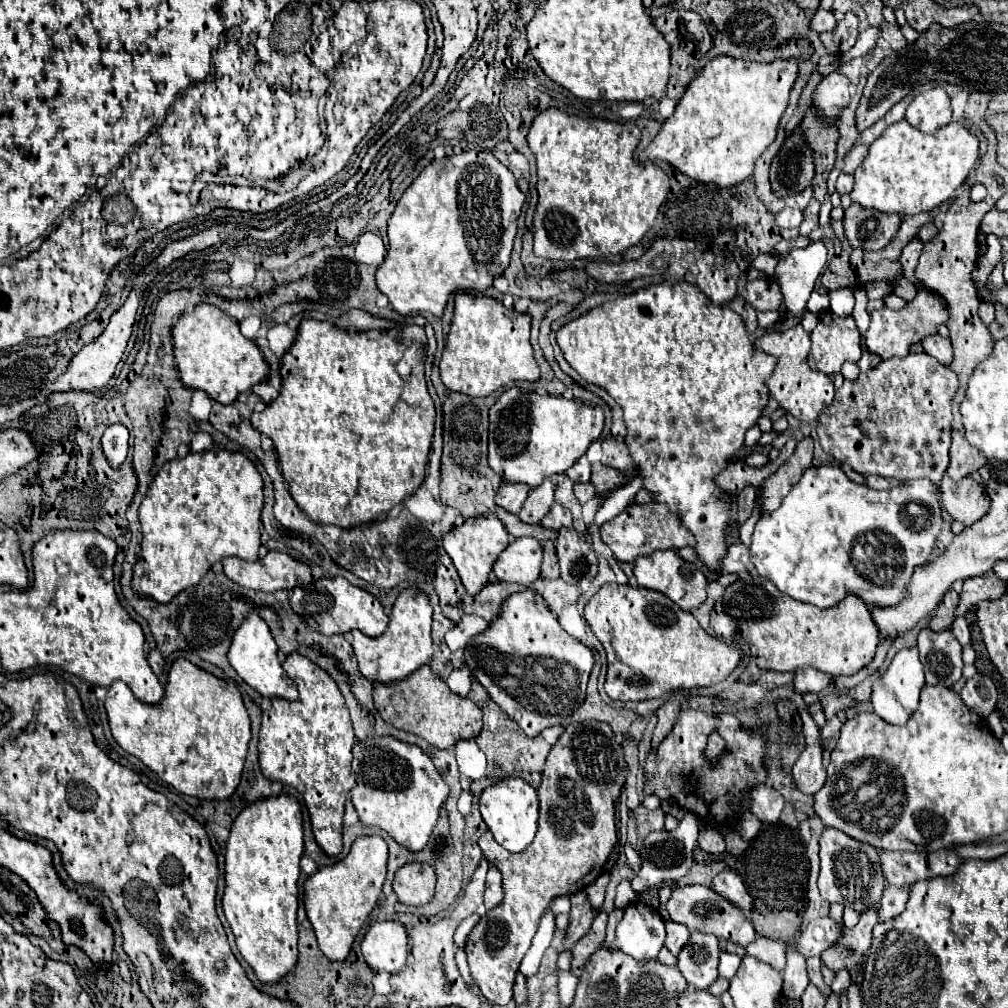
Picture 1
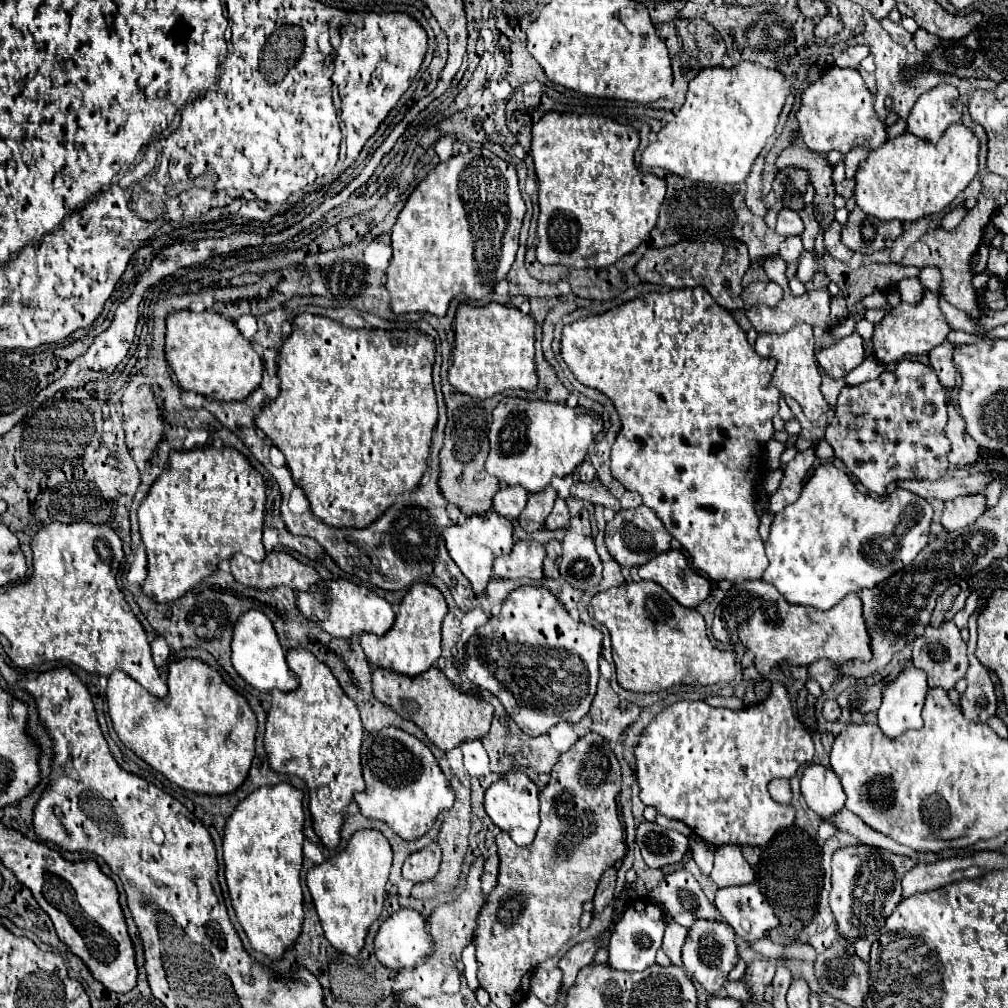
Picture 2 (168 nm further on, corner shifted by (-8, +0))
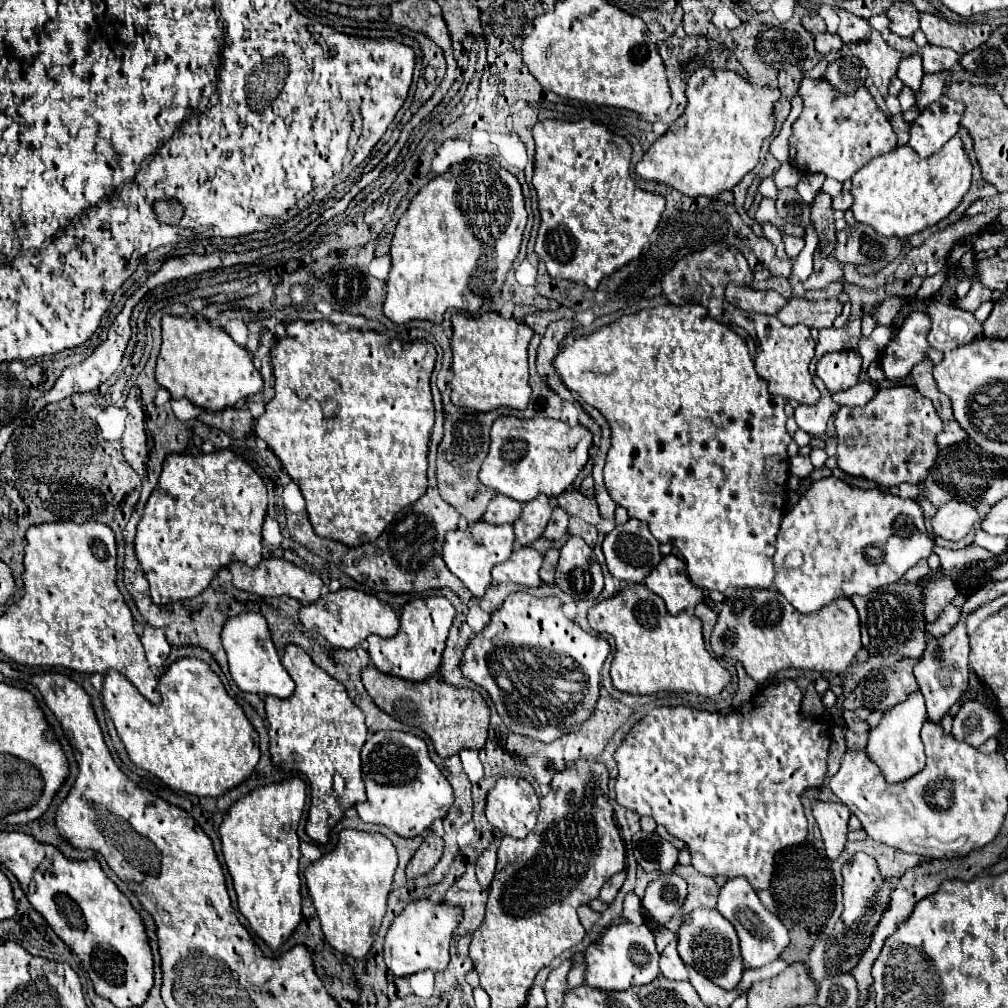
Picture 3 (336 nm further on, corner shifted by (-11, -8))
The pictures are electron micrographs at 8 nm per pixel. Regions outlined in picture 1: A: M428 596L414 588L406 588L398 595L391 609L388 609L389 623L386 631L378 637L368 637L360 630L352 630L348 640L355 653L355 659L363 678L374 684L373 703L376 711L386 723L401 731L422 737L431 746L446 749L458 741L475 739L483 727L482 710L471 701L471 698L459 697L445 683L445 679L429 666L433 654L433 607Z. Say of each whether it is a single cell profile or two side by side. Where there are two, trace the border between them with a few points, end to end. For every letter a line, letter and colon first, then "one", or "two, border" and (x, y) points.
A: two, border (428, 665), (423, 664), (400, 680), (374, 684)

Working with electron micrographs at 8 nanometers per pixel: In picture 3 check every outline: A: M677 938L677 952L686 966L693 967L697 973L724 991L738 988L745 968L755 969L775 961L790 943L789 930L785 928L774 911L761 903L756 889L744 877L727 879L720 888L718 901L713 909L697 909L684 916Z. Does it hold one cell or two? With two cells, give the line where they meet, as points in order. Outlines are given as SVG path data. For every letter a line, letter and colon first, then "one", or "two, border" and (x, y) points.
A: two, border (714, 908), (732, 925), (739, 942), (741, 960), (745, 967)

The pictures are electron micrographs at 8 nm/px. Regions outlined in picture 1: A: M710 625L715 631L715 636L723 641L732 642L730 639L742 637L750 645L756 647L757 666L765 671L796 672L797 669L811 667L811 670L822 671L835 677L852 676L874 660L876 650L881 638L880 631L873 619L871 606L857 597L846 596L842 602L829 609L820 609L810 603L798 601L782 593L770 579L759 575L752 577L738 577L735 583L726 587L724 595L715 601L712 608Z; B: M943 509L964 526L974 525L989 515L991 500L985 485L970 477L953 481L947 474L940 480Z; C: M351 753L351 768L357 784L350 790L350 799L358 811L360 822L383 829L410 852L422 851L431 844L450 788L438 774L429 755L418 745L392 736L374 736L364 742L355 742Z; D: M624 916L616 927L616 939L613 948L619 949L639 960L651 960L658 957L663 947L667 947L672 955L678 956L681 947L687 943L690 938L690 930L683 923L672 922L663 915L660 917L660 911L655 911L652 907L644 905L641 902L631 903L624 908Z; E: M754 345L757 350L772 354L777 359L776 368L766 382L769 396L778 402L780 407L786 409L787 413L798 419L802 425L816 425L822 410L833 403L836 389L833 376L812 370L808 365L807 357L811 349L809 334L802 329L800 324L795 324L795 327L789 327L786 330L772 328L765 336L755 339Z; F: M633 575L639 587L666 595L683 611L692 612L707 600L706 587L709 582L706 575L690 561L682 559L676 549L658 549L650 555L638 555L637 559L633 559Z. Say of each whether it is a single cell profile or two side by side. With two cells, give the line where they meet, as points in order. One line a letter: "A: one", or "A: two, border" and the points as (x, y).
A: one
B: one
C: one
D: two, border (666, 919), (664, 922), (664, 946)
E: one
F: one

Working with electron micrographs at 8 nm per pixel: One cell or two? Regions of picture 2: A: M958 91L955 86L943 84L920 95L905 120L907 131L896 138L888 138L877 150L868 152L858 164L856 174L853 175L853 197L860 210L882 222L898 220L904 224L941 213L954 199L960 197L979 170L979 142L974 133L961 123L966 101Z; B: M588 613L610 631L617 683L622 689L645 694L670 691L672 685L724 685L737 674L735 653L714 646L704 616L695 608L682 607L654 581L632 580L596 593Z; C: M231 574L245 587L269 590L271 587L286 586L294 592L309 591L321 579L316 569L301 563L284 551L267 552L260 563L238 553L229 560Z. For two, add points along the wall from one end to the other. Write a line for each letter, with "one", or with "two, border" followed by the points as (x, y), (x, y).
A: two, border (960, 122), (950, 124), (934, 143), (920, 138), (907, 130)
B: one
C: one

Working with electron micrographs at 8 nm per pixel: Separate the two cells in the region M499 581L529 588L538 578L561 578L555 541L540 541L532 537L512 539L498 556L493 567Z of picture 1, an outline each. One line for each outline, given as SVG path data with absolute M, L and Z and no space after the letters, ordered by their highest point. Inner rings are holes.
M532 537L512 539L495 561L493 572L499 581L529 588L541 578L542 544Z
M555 541L542 543L544 558L541 566L541 578L556 580L561 578Z

